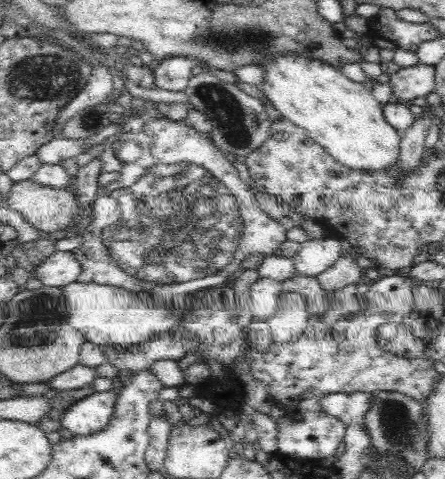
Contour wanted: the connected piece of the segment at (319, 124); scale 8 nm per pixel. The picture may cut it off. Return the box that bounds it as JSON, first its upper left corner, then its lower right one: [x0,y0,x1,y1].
[259,54,401,171]

